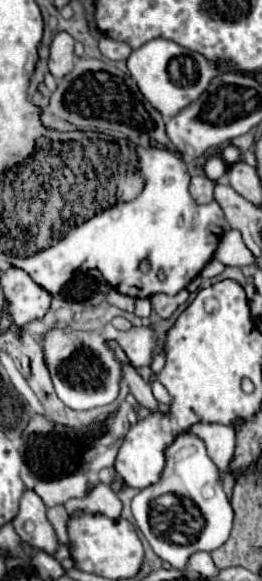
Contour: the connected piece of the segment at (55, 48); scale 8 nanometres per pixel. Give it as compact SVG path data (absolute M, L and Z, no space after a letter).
M57 33L51 43L49 53L49 73L55 79L61 79L61 75L67 75L73 69L75 55L73 55L73 37L69 33Z

